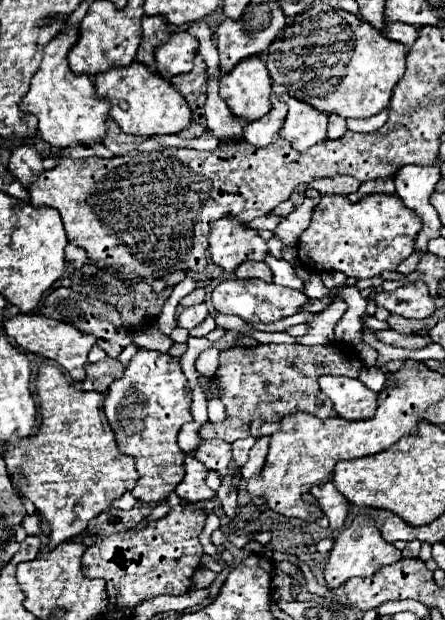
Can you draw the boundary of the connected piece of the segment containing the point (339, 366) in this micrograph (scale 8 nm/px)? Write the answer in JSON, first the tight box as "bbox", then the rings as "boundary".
{"bbox":[200,344,362,444],"boundary":[[[258,344],[256,348],[228,348],[220,352],[220,366],[216,378],[220,382],[226,418],[222,424],[204,424],[200,438],[220,438],[230,444],[238,438],[250,436],[248,424],[256,418],[264,422],[280,422],[288,414],[308,412],[318,418],[336,416],[332,402],[318,388],[318,378],[324,374],[348,376],[358,374],[362,362],[354,346],[302,346],[302,344]]]}

